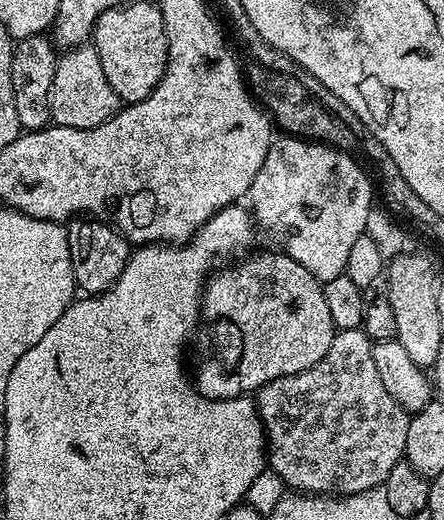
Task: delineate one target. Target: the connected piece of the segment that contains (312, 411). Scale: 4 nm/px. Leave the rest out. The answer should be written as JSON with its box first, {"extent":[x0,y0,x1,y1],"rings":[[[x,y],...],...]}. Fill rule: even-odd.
{"extent":[257,328,409,496],"rings":[[[362,328],[358,330],[340,330],[336,333],[333,344],[329,344],[329,352],[325,352],[325,356],[321,356],[321,360],[317,360],[317,364],[313,364],[313,368],[305,368],[305,372],[300,374],[294,374],[293,376],[285,376],[284,378],[278,378],[273,380],[269,384],[265,384],[257,392],[257,405],[259,407],[259,418],[263,422],[263,428],[267,435],[267,456],[269,459],[269,468],[277,474],[283,481],[284,487],[290,488],[295,492],[302,492],[307,496],[342,496],[345,494],[360,494],[366,490],[374,490],[382,487],[383,481],[389,476],[389,472],[393,472],[393,468],[398,462],[404,461],[405,458],[405,440],[407,439],[407,433],[409,432],[409,424],[407,419],[409,417],[408,411],[401,408],[401,404],[397,404],[397,400],[393,400],[393,396],[389,396],[389,391],[385,388],[384,382],[381,381],[381,375],[377,373],[377,360],[373,360],[372,340]]]}

